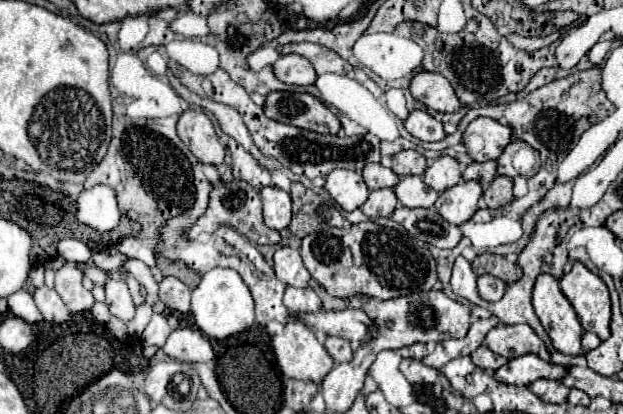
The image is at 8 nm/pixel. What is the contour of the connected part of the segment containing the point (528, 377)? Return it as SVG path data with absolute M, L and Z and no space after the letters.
M525 354L509 360L505 368L499 368L497 372L493 372L493 376L495 380L505 382L509 386L527 386L539 378L561 380L565 376L565 368L563 364L549 364L549 362L543 362L539 356Z

